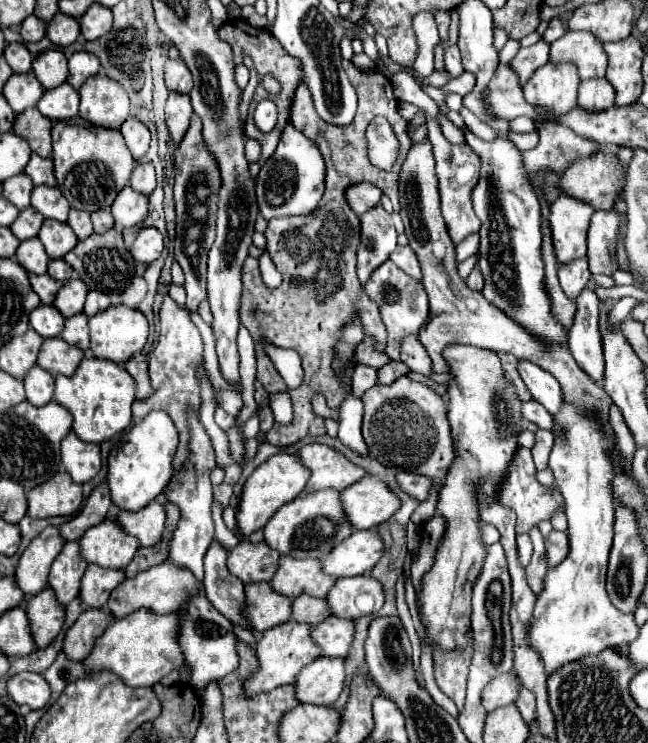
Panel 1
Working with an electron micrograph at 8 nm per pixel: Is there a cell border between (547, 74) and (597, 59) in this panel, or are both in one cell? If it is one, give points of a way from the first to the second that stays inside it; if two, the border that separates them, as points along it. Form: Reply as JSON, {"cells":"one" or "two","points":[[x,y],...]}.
{"cells":"two","points":[[550,60],[552,60],[554,63],[575,63],[575,66],[578,70],[578,75],[580,76],[581,80]]}

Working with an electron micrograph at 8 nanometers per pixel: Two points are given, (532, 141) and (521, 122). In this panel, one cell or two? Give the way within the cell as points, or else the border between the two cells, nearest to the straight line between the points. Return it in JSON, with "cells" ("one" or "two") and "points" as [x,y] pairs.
{"cells":"two","points":[[511,130],[519,134],[537,132]]}

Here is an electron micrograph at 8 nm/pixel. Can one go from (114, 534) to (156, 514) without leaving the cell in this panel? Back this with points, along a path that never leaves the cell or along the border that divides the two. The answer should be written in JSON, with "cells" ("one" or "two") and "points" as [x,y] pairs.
{"cells":"two","points":[[110,515],[114,516],[118,520],[118,523],[120,523],[120,525],[130,535],[135,535],[138,538],[139,544],[141,546]]}

